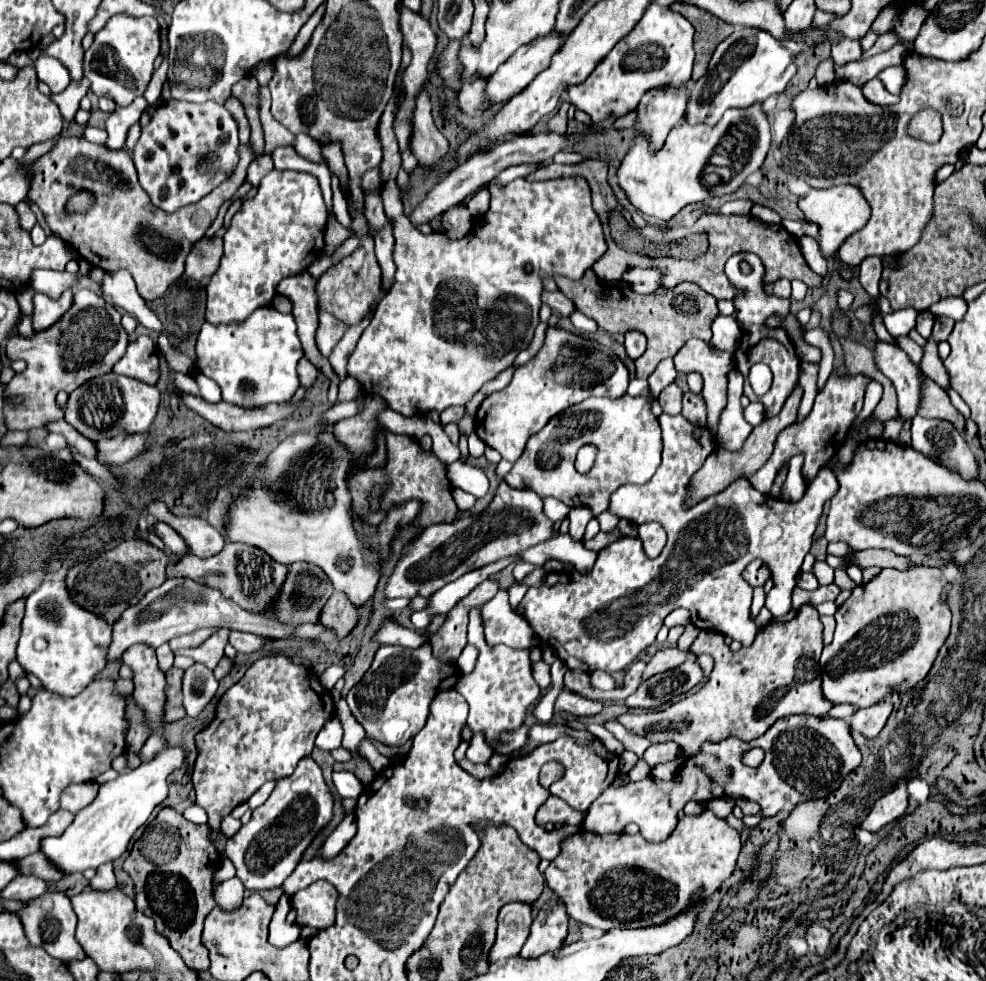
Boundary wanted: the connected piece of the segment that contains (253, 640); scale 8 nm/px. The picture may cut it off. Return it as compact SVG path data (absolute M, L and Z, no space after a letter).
M230 632L230 636L228 636L228 644L232 648L236 648L236 652L242 652L242 654L258 652L268 642L272 642L272 640L264 640L264 636L248 634L248 632Z

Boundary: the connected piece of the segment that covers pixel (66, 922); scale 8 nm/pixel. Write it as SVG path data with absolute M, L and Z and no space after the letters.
M46 892L44 896L26 902L26 906L18 912L22 926L26 930L26 938L34 944L34 946L42 946L52 958L58 958L62 962L70 962L70 960L82 960L86 958L84 950L80 948L80 944L76 942L74 930L76 930L76 914L70 906L70 898L62 892Z

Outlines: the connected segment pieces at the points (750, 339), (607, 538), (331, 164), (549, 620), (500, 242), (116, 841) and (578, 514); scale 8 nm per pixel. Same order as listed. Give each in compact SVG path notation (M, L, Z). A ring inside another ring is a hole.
M734 254L728 262L726 262L726 274L732 282L732 286L738 290L738 298L734 300L734 306L736 306L736 318L744 324L744 334L742 334L742 340L740 340L740 346L738 350L734 352L734 360L736 360L736 368L742 372L744 376L744 396L748 396L750 402L760 402L764 404L764 420L768 418L774 418L782 404L786 402L786 398L792 394L792 390L796 388L798 384L798 376L800 376L800 358L796 354L796 348L794 344L790 342L788 334L784 328L776 328L776 330L770 330L764 326L766 318L772 316L772 314L782 314L786 316L788 314L788 306L790 302L784 300L784 298L776 298L776 296L768 296L764 292L764 266L760 262L760 258L756 254ZM742 262L748 262L750 264L750 274L742 274L740 270L740 264ZM756 362L764 362L770 370L772 370L772 386L770 386L770 392L766 392L764 396L756 396L750 388L750 382L748 382L748 370L752 364Z
M614 530L612 534L604 534L604 532L598 532L592 540L584 540L584 548L588 550L594 550L594 552L600 552L602 548L606 548L612 540L618 540L620 538L620 532Z
M330 142L328 146L322 144L322 158L326 160L326 166L330 168L330 172L334 176L338 176L340 180L340 190L344 194L344 182L348 178L348 172L346 172L346 166L344 166L344 156L342 156L342 146L340 142Z
M662 414L660 418L662 428L662 464L658 466L656 474L646 484L626 484L612 494L610 512L618 518L642 522L660 522L668 532L668 542L660 556L650 560L648 556L636 556L636 552L606 552L602 550L594 570L590 574L580 572L548 572L542 586L530 586L526 592L520 608L524 610L524 618L540 636L542 642L556 648L558 658L570 668L580 668L586 672L604 670L604 672L620 672L628 664L632 664L640 652L644 652L654 640L658 630L662 628L664 618L676 610L686 608L692 614L692 624L700 630L716 630L732 640L742 642L742 646L750 646L754 640L756 626L750 618L750 604L752 604L752 586L742 578L742 568L748 566L752 560L764 560L774 580L774 588L766 596L765 607L773 617L781 617L790 612L790 598L796 586L796 574L800 572L804 556L810 552L812 534L816 532L818 518L822 516L824 504L836 494L838 481L834 473L822 468L817 476L809 482L805 496L798 502L784 502L784 500L768 500L756 492L746 476L736 478L726 490L716 496L708 496L686 508L686 488L690 488L692 476L700 470L706 456L716 448L716 440L712 434L702 428L690 424L684 416L670 416Z
M580 176L546 182L516 178L504 188L492 186L490 210L482 222L476 222L474 234L470 232L460 240L446 240L438 232L422 234L412 228L403 212L396 180L384 186L382 201L395 238L392 256L396 276L390 292L380 300L372 322L360 336L346 370L364 390L382 396L386 406L402 416L426 416L432 410L444 412L450 406L464 406L488 380L512 366L518 352L530 344L540 322L540 280L554 274L578 280L606 252L598 216L592 210L590 188ZM526 264L532 264L532 274L526 272ZM436 282L442 282L438 292Z
M168 746L168 748L160 750L150 762L142 762L136 770L120 774L116 780L102 784L92 806L86 806L84 810L80 810L76 814L74 822L68 826L68 830L62 836L42 840L42 852L48 856L48 860L56 868L60 868L66 874L84 872L86 868L98 868L104 862L112 862L112 860L120 858L126 852L128 842L134 836L134 832L148 820L152 810L166 800L166 796L168 796L168 774L174 772L176 768L180 768L184 764L184 760L186 760L186 750L182 746Z
M575 506L568 514L570 520L569 534L575 540L582 540L586 525L592 519L592 512L585 506Z

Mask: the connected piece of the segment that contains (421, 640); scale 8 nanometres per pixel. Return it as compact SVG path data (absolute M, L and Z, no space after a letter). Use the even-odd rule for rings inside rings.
M393 616L385 619L383 625L375 632L374 640L382 645L404 646L404 648L420 648L428 642L428 636L422 632L414 632L398 626Z

